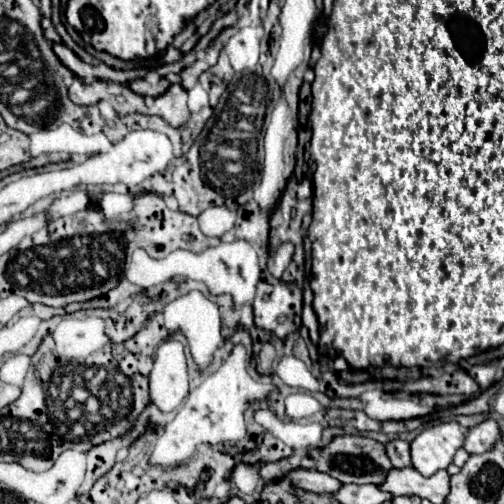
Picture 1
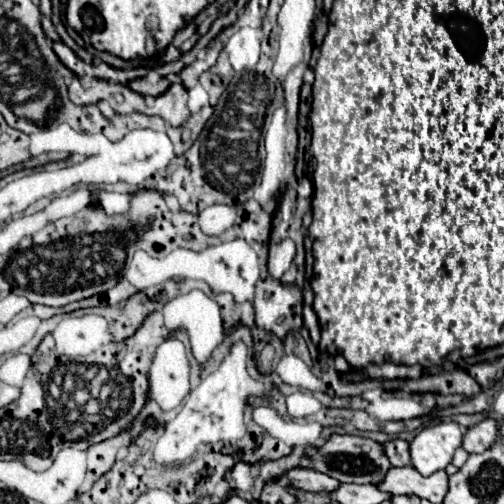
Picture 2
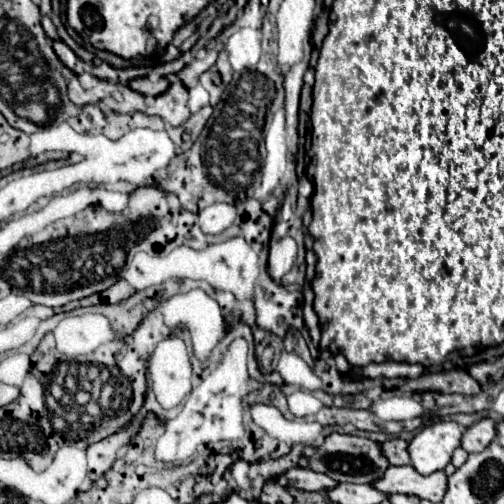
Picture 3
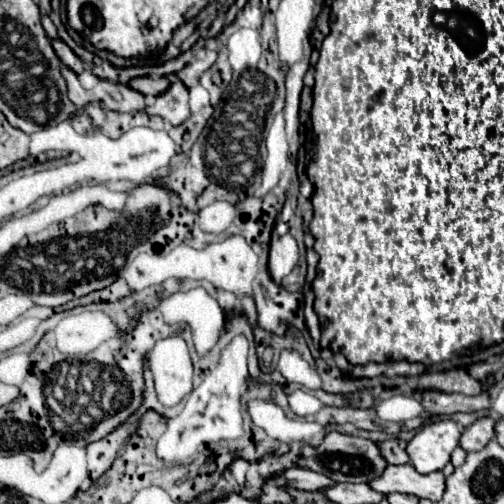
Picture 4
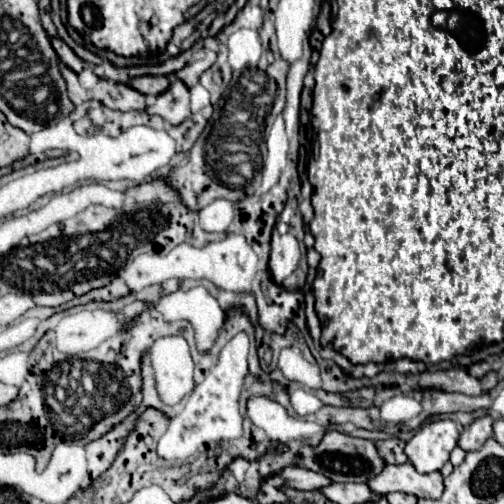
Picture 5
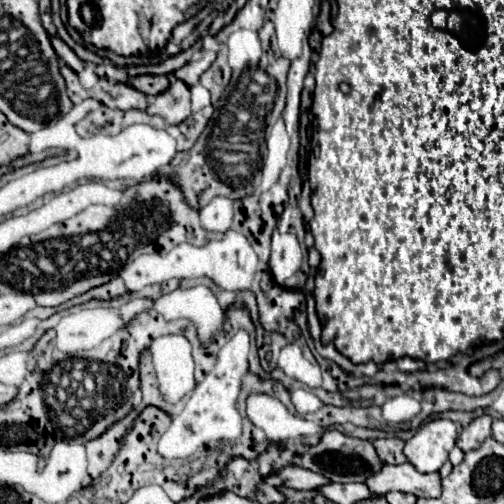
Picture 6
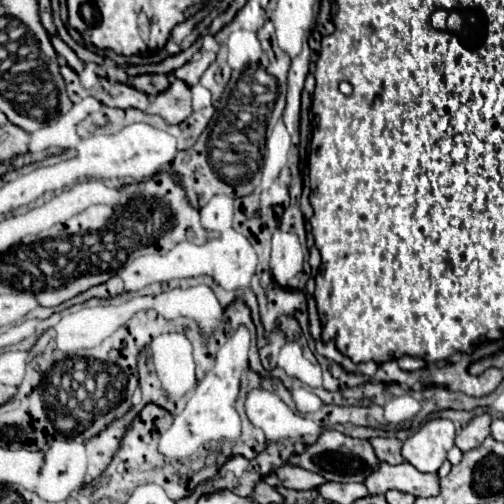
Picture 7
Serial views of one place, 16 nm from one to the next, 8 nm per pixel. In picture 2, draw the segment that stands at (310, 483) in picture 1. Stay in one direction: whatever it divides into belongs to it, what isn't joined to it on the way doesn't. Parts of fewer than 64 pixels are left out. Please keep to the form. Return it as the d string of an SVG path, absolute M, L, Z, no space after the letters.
M294 468L286 476L294 488L302 488L308 492L334 492L340 486L340 482L330 478L328 474L306 468Z

